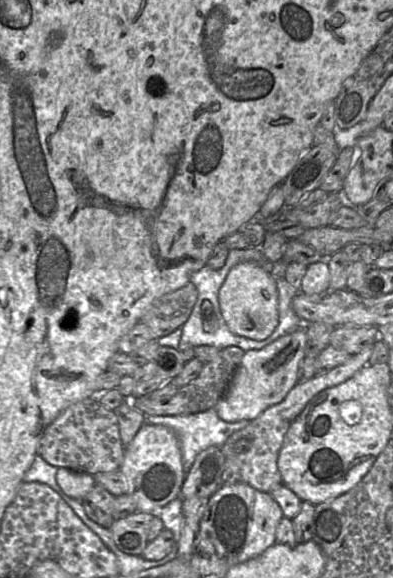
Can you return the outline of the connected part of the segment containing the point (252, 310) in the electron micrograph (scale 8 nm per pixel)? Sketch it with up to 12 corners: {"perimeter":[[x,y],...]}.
{"perimeter":[[236,264],[219,290],[229,330],[264,340],[279,323],[276,279]]}

